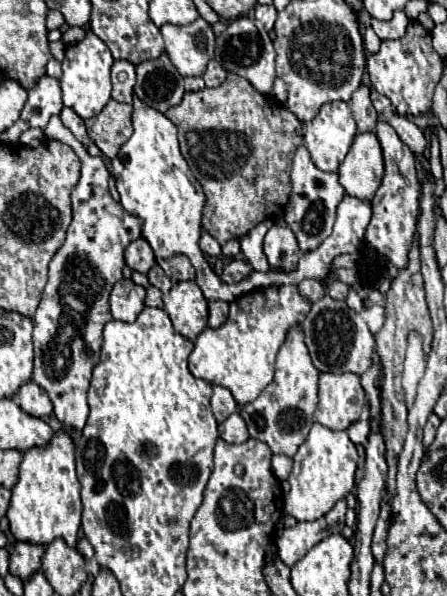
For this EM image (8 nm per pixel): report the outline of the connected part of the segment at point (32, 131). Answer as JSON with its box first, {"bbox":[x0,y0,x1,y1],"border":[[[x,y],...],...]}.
{"bbox":[19,128,45,148],"border":[[[30,128],[21,134],[19,141],[24,146],[37,148],[45,139],[43,130],[39,128]]]}

